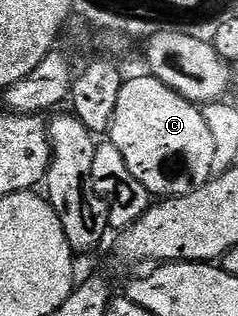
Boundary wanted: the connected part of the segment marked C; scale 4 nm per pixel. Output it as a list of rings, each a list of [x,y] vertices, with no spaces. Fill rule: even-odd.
[[[150,74],[125,79],[122,90],[118,94],[118,106],[114,110],[110,143],[118,146],[122,158],[126,158],[126,166],[130,166],[130,174],[146,186],[149,194],[156,198],[185,196],[194,189],[206,186],[214,173],[214,138],[206,127],[203,111],[191,100],[178,95],[170,86],[161,80],[155,80]]]

